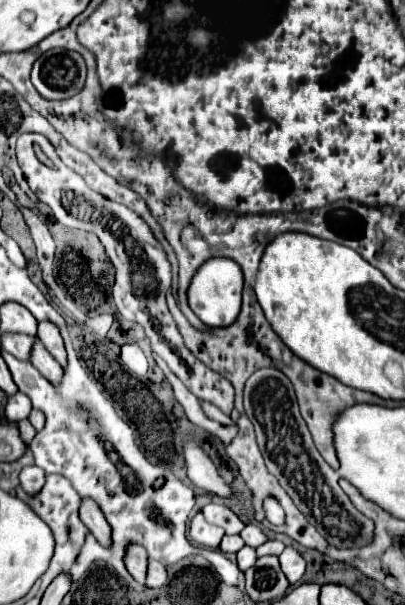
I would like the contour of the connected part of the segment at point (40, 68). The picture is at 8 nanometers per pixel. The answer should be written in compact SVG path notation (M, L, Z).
M50 49L36 59L32 83L46 99L68 99L82 91L86 73L86 63L80 53Z

